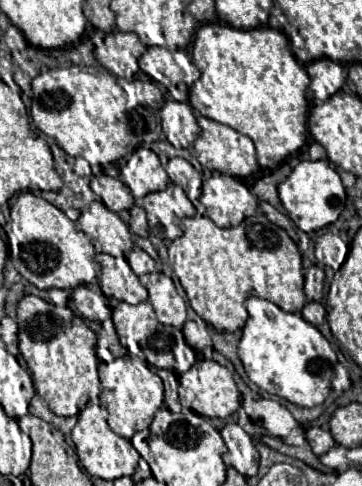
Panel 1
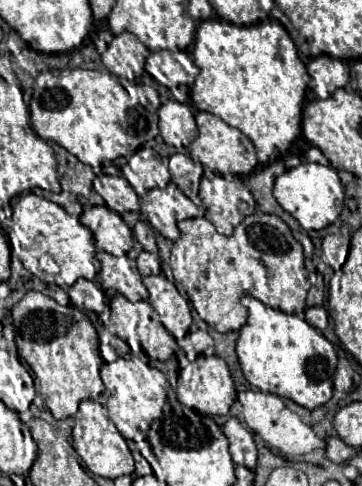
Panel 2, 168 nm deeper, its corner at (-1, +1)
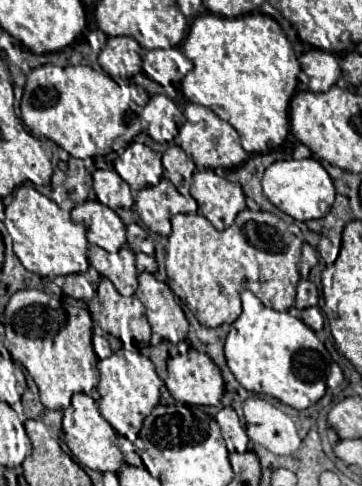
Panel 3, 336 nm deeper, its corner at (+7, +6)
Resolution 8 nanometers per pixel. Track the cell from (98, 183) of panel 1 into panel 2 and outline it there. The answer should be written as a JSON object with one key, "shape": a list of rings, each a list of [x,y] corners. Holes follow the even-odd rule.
{"shape":[[[100,175],[96,177],[96,189],[102,195],[102,199],[106,201],[106,205],[116,213],[140,209],[138,195],[136,191],[132,191],[132,185],[124,177]]]}

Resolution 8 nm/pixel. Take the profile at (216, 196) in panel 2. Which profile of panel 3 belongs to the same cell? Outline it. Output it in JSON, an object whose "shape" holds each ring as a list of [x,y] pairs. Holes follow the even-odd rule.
{"shape":[[[213,169],[194,174],[190,194],[198,202],[198,214],[208,218],[216,230],[228,228],[236,214],[246,208],[240,184],[218,176]]]}

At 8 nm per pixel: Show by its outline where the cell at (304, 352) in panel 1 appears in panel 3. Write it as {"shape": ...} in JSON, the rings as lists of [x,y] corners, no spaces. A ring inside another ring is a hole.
{"shape":[[[250,290],[242,292],[242,314],[232,324],[232,328],[226,336],[224,354],[226,354],[228,368],[232,370],[234,378],[246,390],[264,394],[264,396],[272,396],[296,410],[304,410],[304,408],[312,406],[326,392],[326,374],[328,374],[330,356],[328,356],[324,344],[314,334],[314,330],[304,326],[304,322],[300,322],[300,318],[292,316],[290,312],[276,312],[276,310],[264,306]]]}

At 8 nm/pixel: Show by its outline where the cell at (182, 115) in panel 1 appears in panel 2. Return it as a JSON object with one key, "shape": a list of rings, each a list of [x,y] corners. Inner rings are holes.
{"shape":[[[168,101],[160,105],[158,117],[160,117],[158,127],[164,143],[174,145],[176,149],[188,149],[190,143],[196,139],[198,127],[194,123],[194,113],[190,105]]]}

